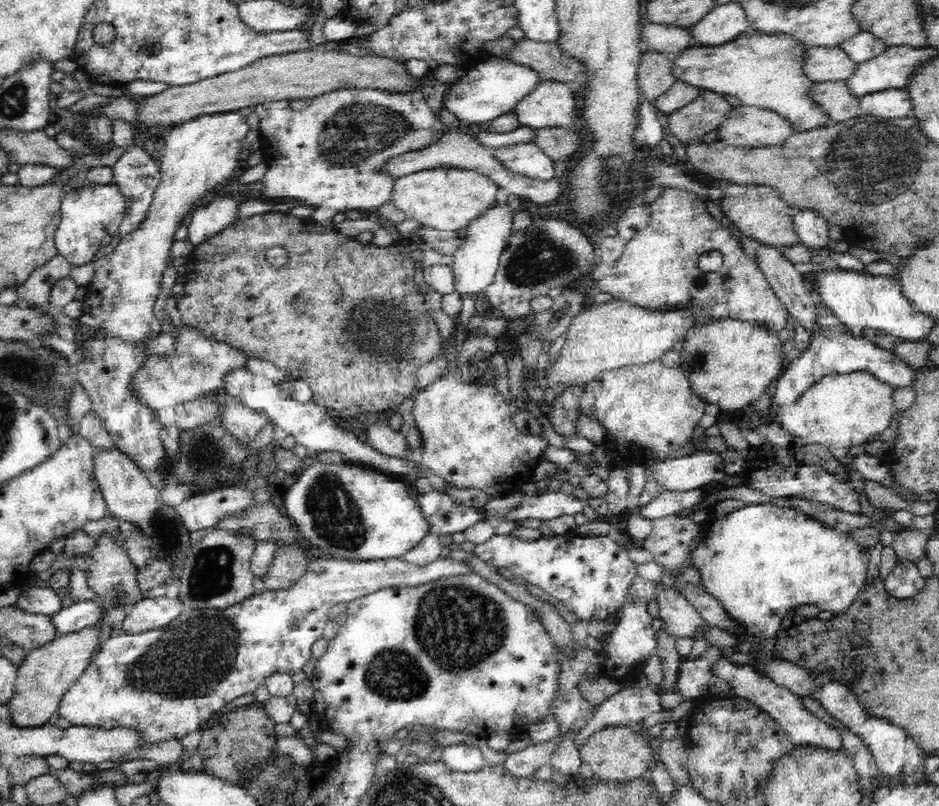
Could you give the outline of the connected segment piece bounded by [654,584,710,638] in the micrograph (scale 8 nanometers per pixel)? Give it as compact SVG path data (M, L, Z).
M657 584L654 599L659 604L658 618L663 621L661 628L676 638L691 638L698 628L704 633L710 626L686 597L670 587Z

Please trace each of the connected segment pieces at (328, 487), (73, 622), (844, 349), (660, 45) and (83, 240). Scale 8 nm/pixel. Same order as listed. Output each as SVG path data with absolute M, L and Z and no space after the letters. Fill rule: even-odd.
M316 461L306 466L297 476L296 482L282 495L283 498L275 499L281 509L286 510L286 516L294 520L302 538L306 538L312 546L326 550L333 558L364 561L401 558L432 530L417 500L408 495L405 479L394 478L350 462L336 464Z
M81 600L62 607L52 615L53 625L62 635L78 633L83 628L93 627L102 620L106 610L96 600Z
M808 272L803 275L804 284L811 290L812 302L816 309L816 330L811 334L811 343L796 355L791 355L787 360L787 366L781 373L778 382L776 382L776 392L772 402L774 405L791 406L799 396L802 396L806 389L816 384L818 380L826 376L836 374L851 374L852 372L868 372L876 379L893 387L908 387L914 384L914 378L918 370L912 369L908 364L899 360L897 356L880 348L874 343L864 339L859 332L855 334L853 330L848 329L844 323L840 323L826 305L822 305L822 296L816 289L816 280L813 280L813 273Z
M644 22L640 38L645 38L648 50L666 54L676 54L694 46L690 38L690 28L674 24L654 24Z
M88 181L79 189L66 191L61 198L61 220L55 232L54 248L58 255L66 257L73 267L92 262L94 254L102 247L100 240L107 234L112 236L118 232L126 212L124 200L114 181L103 185Z

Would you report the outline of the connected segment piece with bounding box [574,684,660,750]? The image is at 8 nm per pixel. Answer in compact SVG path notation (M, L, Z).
M659 685L644 688L624 687L617 693L604 699L598 706L595 715L578 732L574 744L577 750L586 742L591 733L600 732L609 726L639 726L644 718L659 709L660 695L656 692Z

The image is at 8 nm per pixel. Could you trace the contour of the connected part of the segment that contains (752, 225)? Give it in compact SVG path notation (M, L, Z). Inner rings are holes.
M736 183L724 190L724 200L720 204L721 212L724 212L736 224L736 230L773 247L796 246L798 244L798 231L794 231L794 221L792 214L790 214L790 208L791 206L782 199L774 187L738 186Z

